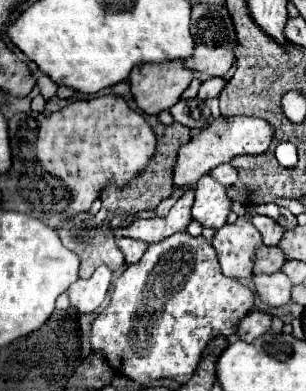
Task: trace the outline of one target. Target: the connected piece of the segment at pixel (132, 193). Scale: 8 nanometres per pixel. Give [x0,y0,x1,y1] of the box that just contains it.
[100,114,190,216]

